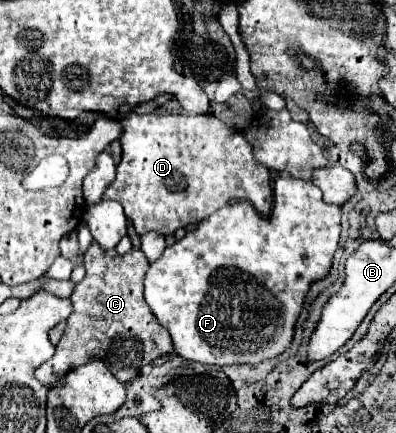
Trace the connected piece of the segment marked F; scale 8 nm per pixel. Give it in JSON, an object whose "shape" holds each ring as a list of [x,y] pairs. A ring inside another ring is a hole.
{"shape":[[[278,178],[276,180],[276,200],[274,200],[274,206],[272,206],[268,216],[262,216],[260,212],[256,212],[250,202],[230,202],[228,206],[214,212],[210,218],[202,220],[198,224],[198,228],[190,230],[182,240],[176,240],[172,246],[168,246],[164,250],[164,254],[154,264],[150,264],[150,270],[148,270],[146,280],[144,280],[144,286],[146,286],[144,288],[144,298],[146,298],[148,308],[156,316],[156,320],[172,336],[174,352],[178,356],[186,358],[186,360],[200,362],[200,364],[214,364],[214,366],[226,366],[226,364],[258,366],[260,362],[276,358],[282,352],[286,352],[292,344],[294,326],[296,326],[296,320],[302,312],[302,306],[304,306],[304,300],[306,300],[306,294],[308,294],[312,282],[322,280],[330,274],[332,258],[334,258],[334,252],[336,252],[338,240],[340,240],[340,214],[342,214],[340,206],[326,204],[322,200],[322,192],[312,182],[296,180],[296,178]]]}

